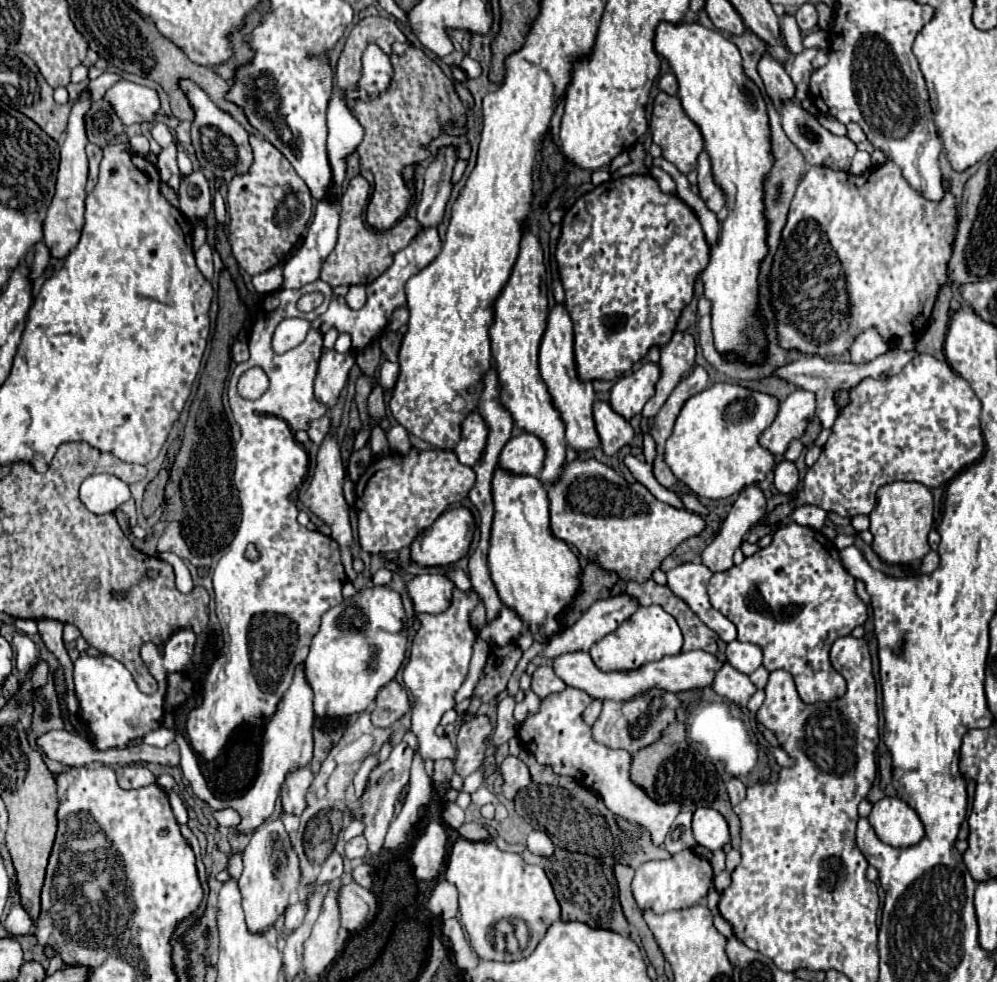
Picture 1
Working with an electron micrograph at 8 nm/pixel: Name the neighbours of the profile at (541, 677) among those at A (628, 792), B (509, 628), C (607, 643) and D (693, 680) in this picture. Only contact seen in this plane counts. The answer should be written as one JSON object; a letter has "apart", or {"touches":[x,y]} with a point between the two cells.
{"A":{"touches":[553,693]},"B":"apart","C":"apart","D":{"touches":[556,674]}}

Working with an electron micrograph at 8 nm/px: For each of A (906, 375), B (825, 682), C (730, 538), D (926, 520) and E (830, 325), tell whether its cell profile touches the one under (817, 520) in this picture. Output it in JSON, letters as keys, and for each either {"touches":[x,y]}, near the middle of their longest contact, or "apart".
{"A":{"touches":[810,504]},"B":{"touches":[805,526]},"C":"apart","D":"apart","E":"apart"}

